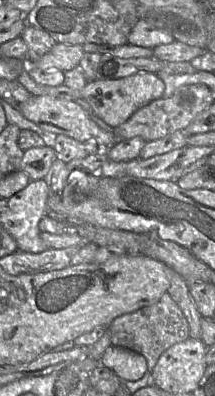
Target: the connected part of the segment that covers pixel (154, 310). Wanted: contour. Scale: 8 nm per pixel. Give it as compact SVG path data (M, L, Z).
M168 293L163 294L152 305L116 317L107 330L110 333L111 345L124 347L143 355L147 360L148 371L152 371L164 351L190 337L188 321Z

